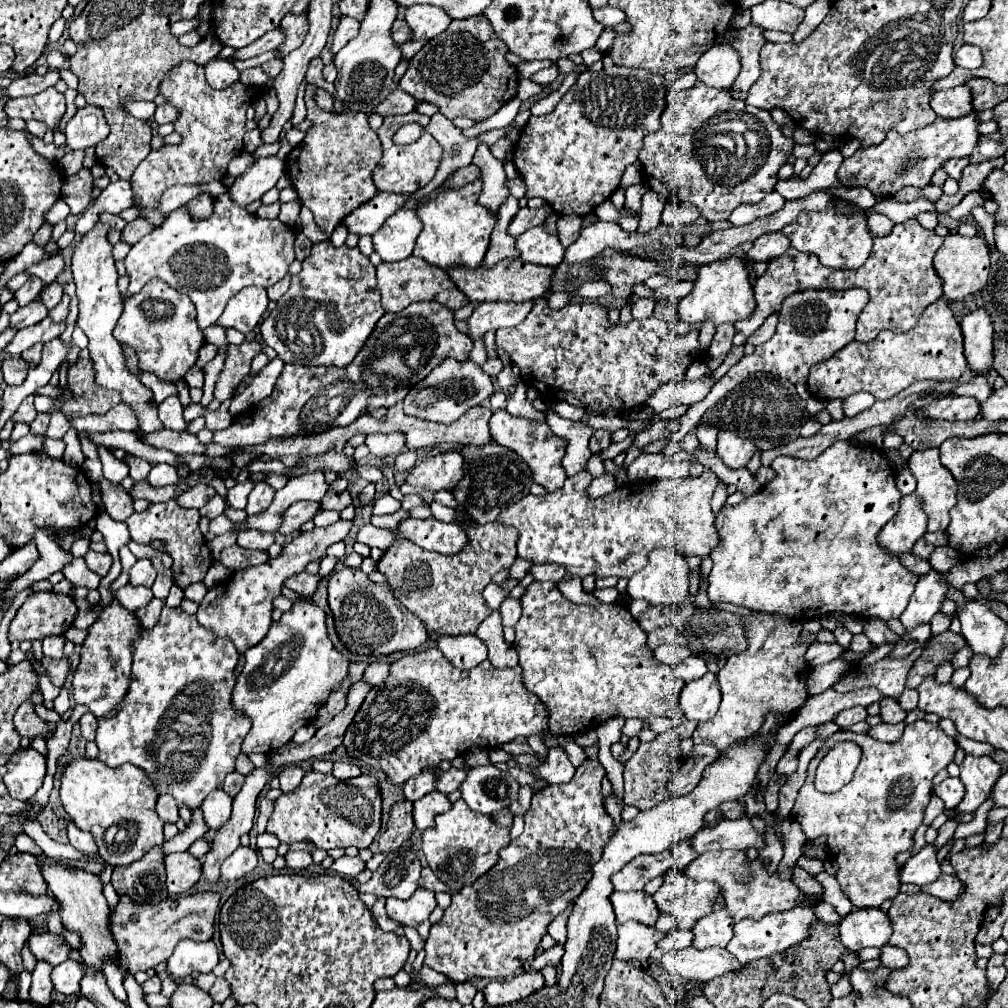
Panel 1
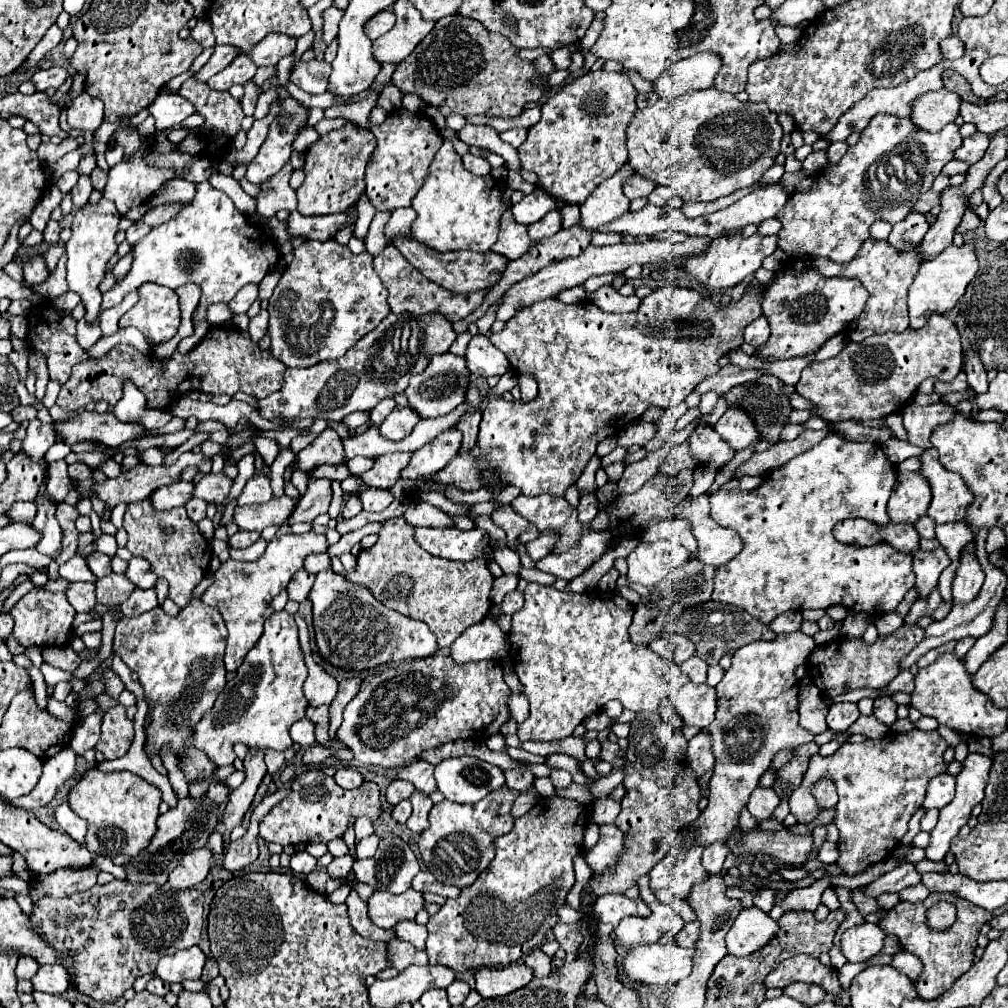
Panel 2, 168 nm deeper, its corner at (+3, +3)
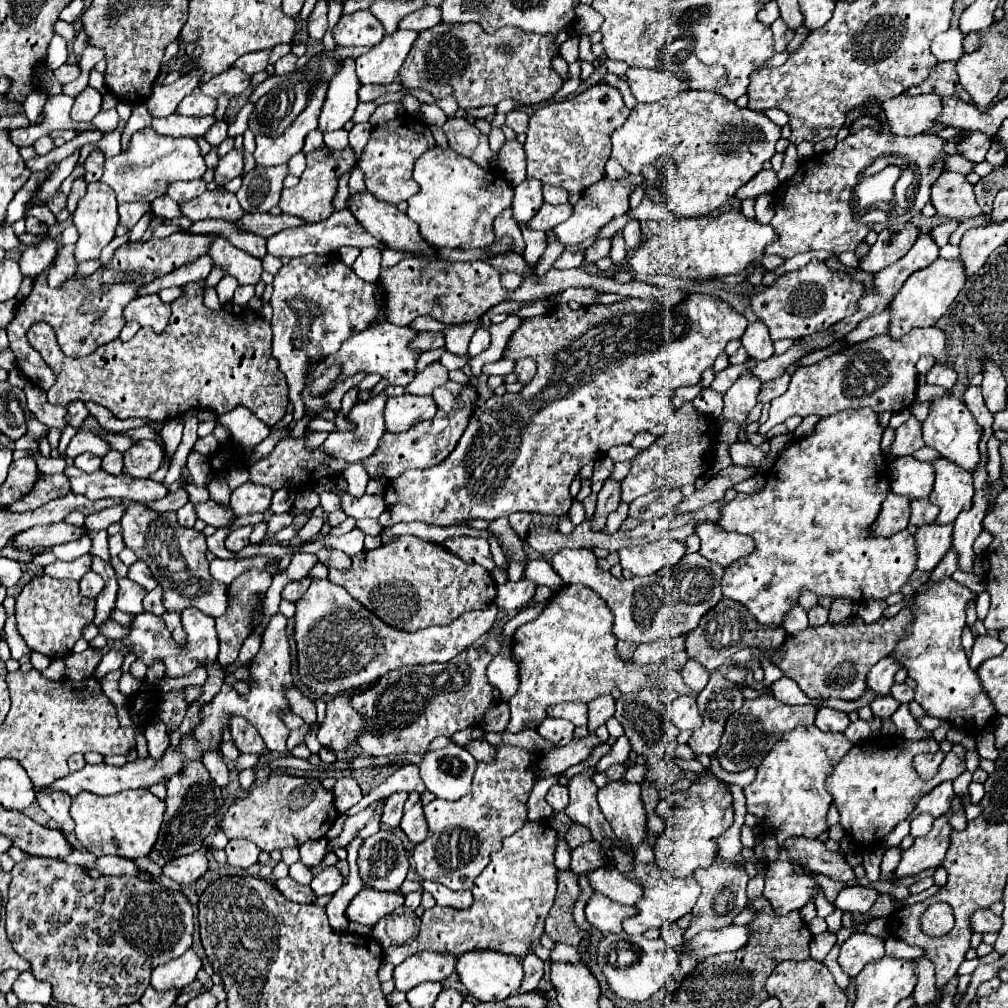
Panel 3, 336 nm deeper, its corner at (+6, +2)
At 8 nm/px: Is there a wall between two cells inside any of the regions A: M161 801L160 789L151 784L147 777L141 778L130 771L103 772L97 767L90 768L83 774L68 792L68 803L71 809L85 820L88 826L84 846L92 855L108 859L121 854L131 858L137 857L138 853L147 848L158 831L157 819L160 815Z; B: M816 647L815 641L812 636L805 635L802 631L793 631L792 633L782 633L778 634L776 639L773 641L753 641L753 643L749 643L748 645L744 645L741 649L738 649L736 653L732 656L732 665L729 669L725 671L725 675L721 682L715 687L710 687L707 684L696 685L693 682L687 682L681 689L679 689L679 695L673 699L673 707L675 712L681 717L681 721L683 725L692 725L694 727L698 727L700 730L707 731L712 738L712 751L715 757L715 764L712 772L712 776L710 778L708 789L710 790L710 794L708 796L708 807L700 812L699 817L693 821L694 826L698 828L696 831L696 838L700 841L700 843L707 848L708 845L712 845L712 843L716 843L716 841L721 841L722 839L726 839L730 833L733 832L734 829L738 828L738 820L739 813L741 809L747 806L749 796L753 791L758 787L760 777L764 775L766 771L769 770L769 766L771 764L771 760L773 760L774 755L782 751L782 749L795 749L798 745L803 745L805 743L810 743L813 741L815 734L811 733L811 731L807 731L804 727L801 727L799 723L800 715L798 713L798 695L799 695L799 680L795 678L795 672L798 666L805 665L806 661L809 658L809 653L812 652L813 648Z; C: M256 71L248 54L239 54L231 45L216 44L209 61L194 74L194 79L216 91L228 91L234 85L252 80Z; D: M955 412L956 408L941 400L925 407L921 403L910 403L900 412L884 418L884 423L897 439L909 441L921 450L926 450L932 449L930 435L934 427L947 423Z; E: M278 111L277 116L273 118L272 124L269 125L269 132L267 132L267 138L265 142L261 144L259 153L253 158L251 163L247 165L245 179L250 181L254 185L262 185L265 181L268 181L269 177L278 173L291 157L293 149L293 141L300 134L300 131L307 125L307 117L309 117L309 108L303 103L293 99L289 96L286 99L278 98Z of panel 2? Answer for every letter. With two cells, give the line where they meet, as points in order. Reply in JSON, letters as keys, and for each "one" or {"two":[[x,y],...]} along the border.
{"A":"one","B":{"two":[[714,687],[717,697],[715,716],[703,729]]},"C":{"two":[[239,54],[213,74],[206,82]]},"D":{"two":[[900,411],[902,426],[906,440]]},"E":"one"}

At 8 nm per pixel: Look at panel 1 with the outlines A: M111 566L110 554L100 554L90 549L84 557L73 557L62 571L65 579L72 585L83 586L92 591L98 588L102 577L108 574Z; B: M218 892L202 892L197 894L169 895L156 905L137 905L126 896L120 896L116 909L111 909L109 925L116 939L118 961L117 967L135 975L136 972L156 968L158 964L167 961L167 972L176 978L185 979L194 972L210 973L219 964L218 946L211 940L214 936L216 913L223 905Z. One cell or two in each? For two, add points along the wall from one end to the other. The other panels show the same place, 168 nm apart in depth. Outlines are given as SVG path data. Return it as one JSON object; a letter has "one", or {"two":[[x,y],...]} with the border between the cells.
{"A":{"two":[[83,557],[82,559],[87,567],[101,577]]},"B":{"two":[[210,940],[197,942],[189,938],[183,938],[173,948],[167,960]]}}

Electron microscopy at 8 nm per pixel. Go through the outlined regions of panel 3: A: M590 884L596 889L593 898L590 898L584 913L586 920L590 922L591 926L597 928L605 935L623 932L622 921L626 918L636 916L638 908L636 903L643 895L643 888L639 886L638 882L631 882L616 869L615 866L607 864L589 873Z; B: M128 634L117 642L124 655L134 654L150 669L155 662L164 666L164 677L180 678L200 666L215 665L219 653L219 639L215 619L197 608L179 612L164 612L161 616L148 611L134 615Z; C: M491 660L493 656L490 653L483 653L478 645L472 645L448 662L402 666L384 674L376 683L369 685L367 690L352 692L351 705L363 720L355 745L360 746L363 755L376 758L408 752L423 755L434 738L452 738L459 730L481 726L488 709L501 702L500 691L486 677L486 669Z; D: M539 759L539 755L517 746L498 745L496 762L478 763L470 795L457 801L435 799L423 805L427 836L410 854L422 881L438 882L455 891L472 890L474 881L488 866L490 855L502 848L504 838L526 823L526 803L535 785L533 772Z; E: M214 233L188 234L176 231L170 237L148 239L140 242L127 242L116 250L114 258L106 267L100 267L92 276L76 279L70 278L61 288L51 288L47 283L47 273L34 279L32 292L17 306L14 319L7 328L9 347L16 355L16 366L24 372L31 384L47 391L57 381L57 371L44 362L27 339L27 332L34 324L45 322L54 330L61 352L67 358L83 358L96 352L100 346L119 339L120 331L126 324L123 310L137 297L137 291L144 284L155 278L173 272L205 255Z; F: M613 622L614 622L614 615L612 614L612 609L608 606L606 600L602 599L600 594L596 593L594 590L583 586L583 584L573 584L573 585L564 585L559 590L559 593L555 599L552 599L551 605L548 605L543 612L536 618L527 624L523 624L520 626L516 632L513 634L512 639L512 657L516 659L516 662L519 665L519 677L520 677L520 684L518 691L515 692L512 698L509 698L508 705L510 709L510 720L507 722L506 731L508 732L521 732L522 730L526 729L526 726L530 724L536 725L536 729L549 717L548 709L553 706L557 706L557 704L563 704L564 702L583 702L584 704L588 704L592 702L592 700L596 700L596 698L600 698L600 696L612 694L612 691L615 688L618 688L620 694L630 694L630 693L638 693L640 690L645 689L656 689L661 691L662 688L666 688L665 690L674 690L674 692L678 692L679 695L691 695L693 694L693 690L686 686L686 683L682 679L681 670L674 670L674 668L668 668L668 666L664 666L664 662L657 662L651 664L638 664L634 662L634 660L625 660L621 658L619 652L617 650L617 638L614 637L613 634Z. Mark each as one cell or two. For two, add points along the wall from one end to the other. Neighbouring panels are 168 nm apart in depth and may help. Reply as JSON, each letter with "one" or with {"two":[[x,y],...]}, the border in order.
{"A":{"two":[[596,892],[599,891],[619,903],[635,906]]},"B":{"two":[[181,613],[180,623],[185,633],[182,644],[171,635],[161,616]]},"C":"one","D":"one","E":"one","F":"one"}

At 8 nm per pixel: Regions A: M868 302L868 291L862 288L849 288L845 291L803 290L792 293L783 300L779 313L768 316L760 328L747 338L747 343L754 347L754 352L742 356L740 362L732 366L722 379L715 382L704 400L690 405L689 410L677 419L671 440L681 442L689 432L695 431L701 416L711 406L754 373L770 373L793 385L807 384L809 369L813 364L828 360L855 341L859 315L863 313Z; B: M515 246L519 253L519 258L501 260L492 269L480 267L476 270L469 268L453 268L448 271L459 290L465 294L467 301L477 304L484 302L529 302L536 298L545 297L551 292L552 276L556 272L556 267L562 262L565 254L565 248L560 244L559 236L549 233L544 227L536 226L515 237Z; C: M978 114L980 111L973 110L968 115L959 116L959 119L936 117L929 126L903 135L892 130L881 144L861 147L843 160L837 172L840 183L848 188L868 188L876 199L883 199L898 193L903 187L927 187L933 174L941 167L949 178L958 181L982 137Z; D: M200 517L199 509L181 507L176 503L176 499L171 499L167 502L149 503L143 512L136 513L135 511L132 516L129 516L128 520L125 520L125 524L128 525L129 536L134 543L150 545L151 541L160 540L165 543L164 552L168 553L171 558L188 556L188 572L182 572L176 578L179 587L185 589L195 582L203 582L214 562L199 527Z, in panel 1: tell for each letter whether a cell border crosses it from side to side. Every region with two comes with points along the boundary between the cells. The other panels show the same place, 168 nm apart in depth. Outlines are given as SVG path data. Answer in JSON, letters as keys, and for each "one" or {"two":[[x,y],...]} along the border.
{"A":{"two":[[779,313],[775,331],[767,340],[754,347]]},"B":{"two":[[518,259],[537,263],[555,267]]},"C":{"two":[[968,157],[948,158],[941,166]]},"D":"one"}

